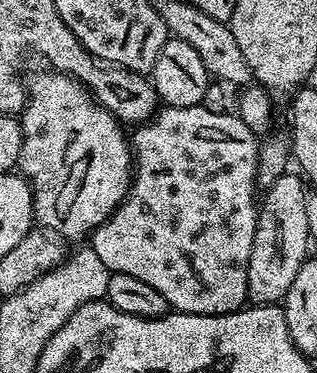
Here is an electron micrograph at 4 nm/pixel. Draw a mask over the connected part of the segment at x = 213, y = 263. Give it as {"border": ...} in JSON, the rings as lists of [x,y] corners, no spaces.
{"border":[[[204,105],[190,108],[174,108],[164,106],[151,119],[137,125],[131,131],[130,145],[134,155],[134,173],[132,185],[128,194],[115,211],[90,235],[90,247],[98,254],[103,264],[106,264],[111,273],[135,276],[146,284],[151,284],[168,302],[173,311],[182,314],[197,314],[198,316],[218,316],[219,314],[233,314],[249,301],[248,296],[248,269],[250,268],[250,248],[254,248],[254,232],[256,231],[256,215],[258,213],[258,156],[260,142],[250,128],[235,113],[219,114],[210,112]]]}

